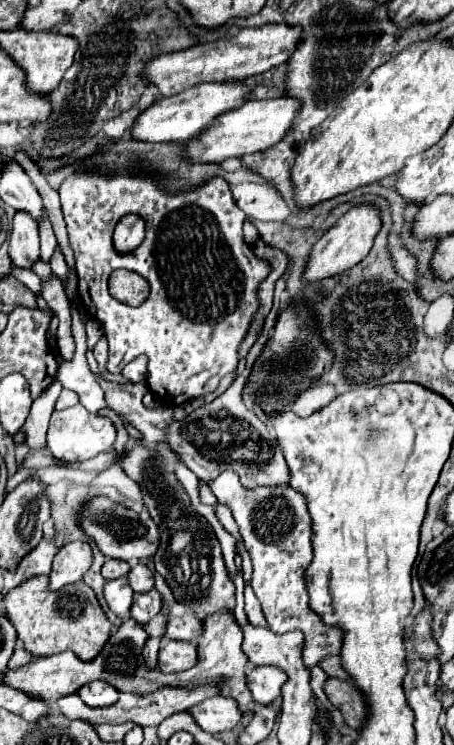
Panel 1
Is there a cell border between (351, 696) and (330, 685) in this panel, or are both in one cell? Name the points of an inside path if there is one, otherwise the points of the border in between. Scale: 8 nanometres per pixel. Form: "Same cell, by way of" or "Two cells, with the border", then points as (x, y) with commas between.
Same cell, by way of (341, 694)

